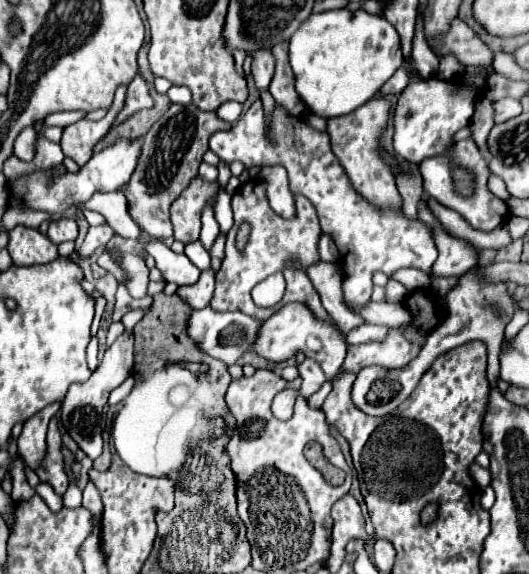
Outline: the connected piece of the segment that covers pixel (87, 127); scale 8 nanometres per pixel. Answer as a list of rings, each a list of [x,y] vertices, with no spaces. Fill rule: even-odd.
[[[118,88],[116,94],[116,102],[114,106],[108,110],[106,118],[98,120],[98,122],[88,122],[88,120],[80,120],[76,124],[70,124],[64,128],[64,136],[62,136],[62,152],[72,158],[78,166],[84,166],[84,162],[88,158],[92,158],[94,154],[94,146],[100,138],[106,136],[106,132],[110,130],[120,106],[122,106],[122,98],[124,98],[126,88]]]

